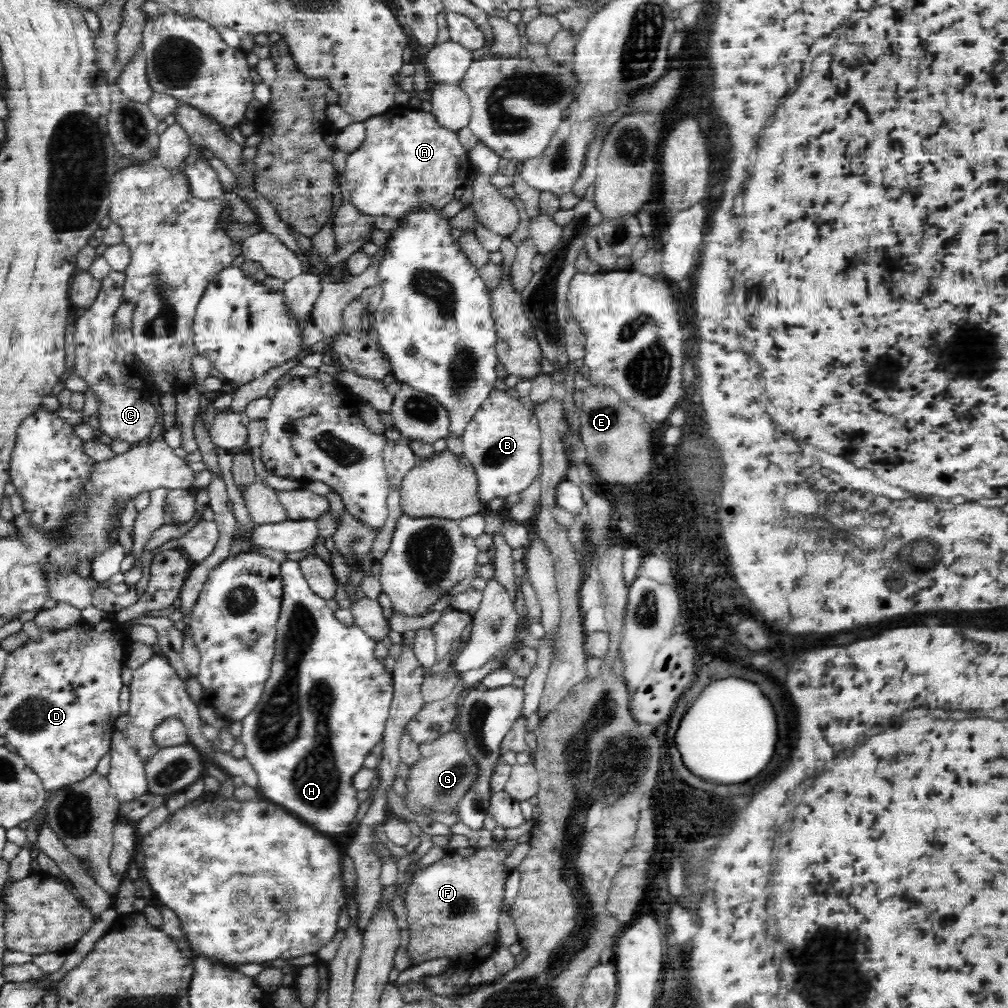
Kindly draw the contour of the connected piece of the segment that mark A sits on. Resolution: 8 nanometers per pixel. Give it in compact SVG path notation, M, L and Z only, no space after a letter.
M395 105L386 114L368 118L364 124L364 140L358 149L346 156L343 172L351 193L350 201L360 213L372 218L384 215L400 219L418 206L443 209L469 180L472 166L467 151L458 141L456 132L439 124L434 113L413 109L408 105Z

